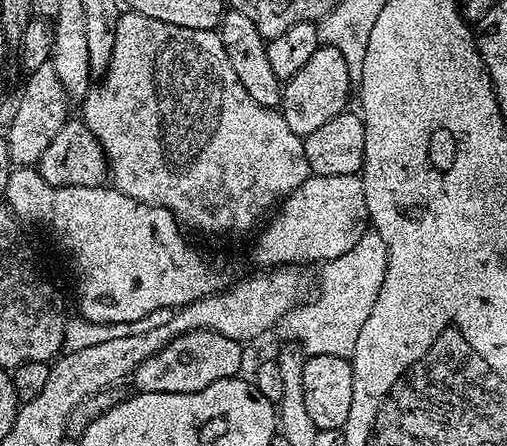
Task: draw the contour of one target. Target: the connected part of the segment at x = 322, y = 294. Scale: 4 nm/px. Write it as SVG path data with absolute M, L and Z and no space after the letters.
M370 228L362 236L362 240L358 240L358 244L350 248L350 252L319 267L320 291L317 292L316 299L313 302L301 301L282 319L287 341L295 344L308 356L317 354L351 359L358 344L358 332L362 332L362 324L366 324L366 319L374 308L374 300L378 300L387 267L386 240L382 240L382 236L378 236Z

